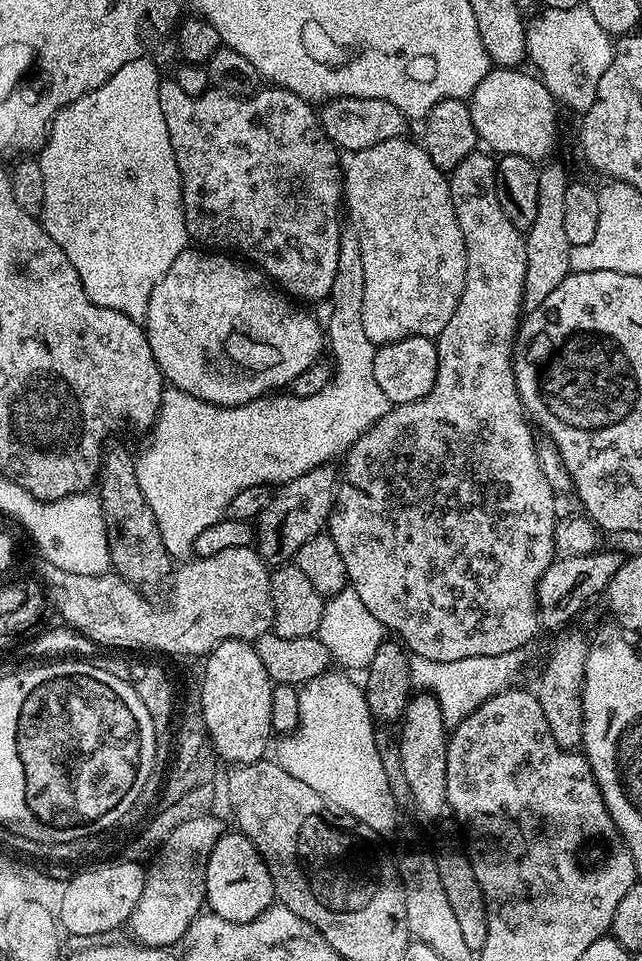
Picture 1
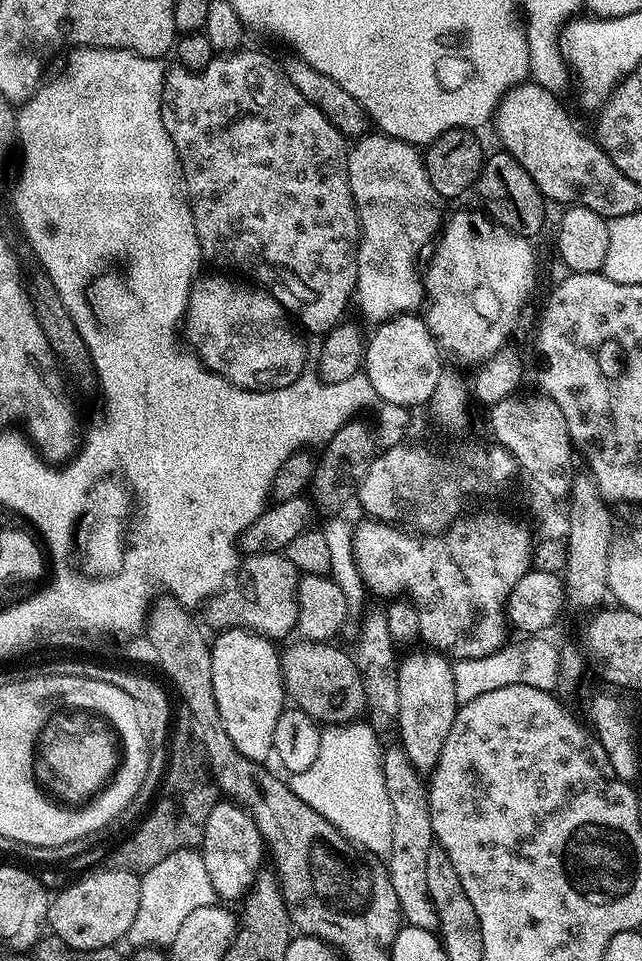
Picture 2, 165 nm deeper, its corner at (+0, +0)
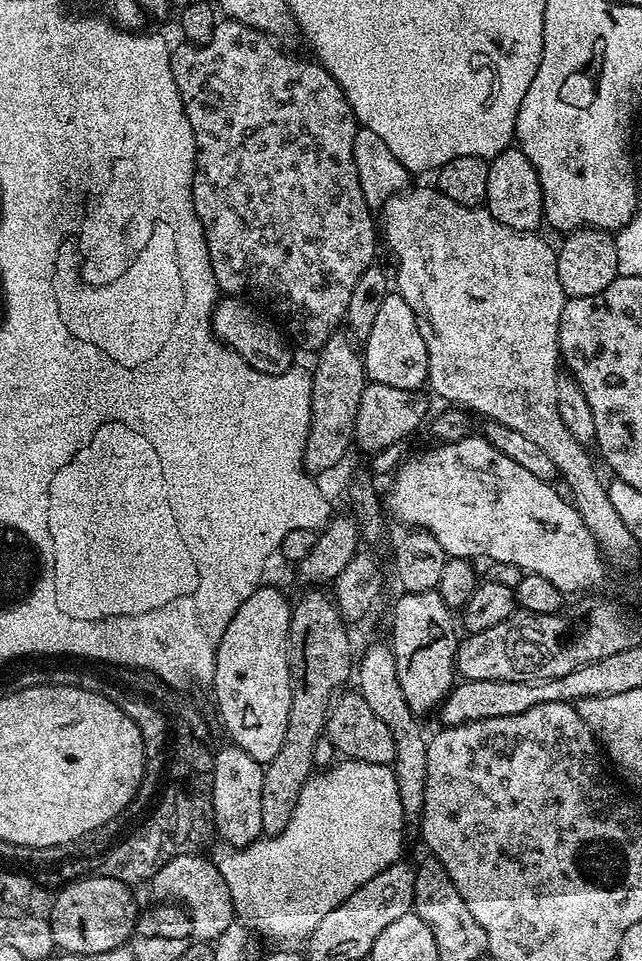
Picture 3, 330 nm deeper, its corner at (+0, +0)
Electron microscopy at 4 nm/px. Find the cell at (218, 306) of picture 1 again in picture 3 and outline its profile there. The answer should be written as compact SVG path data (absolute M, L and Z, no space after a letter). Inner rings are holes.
M221 299L212 312L212 329L216 331L221 344L242 354L242 358L246 358L246 362L250 362L250 366L262 376L283 376L294 367L293 345L286 339L285 333L257 305L247 299Z

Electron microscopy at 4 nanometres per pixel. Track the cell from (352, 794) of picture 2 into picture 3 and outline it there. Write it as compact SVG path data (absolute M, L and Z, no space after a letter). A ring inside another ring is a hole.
M344 758L333 763L328 770L329 772L324 772L321 776L320 773L313 774L306 782L306 786L302 786L302 794L298 794L298 806L294 806L294 814L290 818L290 822L286 822L284 832L261 838L239 850L228 850L228 853L218 860L222 877L226 878L227 887L230 889L235 915L253 933L261 932L262 935L269 936L272 940L303 941L312 933L314 926L318 926L318 922L322 922L322 918L326 918L326 914L330 914L330 910L334 910L334 906L338 906L346 898L350 898L350 894L354 894L354 890L358 890L358 886L370 882L370 878L374 878L374 874L386 870L386 866L395 864L401 859L400 851L404 848L406 817L402 810L402 798L398 798L396 775L392 773L391 767L387 764L371 764L370 762Z

